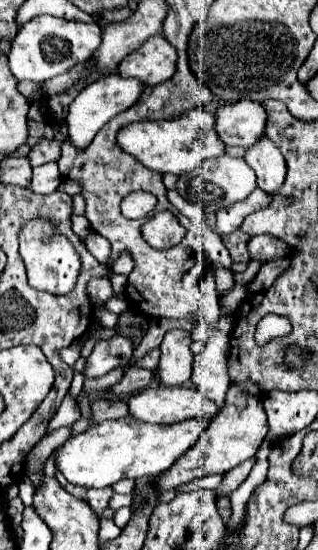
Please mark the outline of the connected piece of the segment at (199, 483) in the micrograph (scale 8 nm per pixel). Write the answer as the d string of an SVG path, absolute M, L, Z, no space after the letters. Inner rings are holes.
M211 475L211 477L201 477L195 479L191 483L185 483L181 487L177 487L177 491L197 491L197 489L215 489L219 485L219 481L223 479L223 475Z

